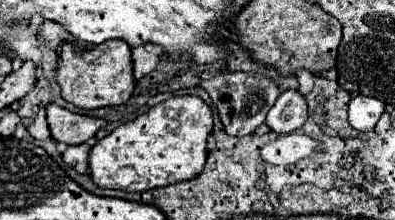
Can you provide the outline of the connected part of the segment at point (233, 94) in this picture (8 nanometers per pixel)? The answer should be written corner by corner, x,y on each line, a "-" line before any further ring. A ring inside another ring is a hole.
221,73
211,81
203,81
201,87
211,95
213,105
221,117
221,123
229,135
249,135
259,125
263,125
267,111
273,107
281,95
279,87
267,79
255,77
251,73

